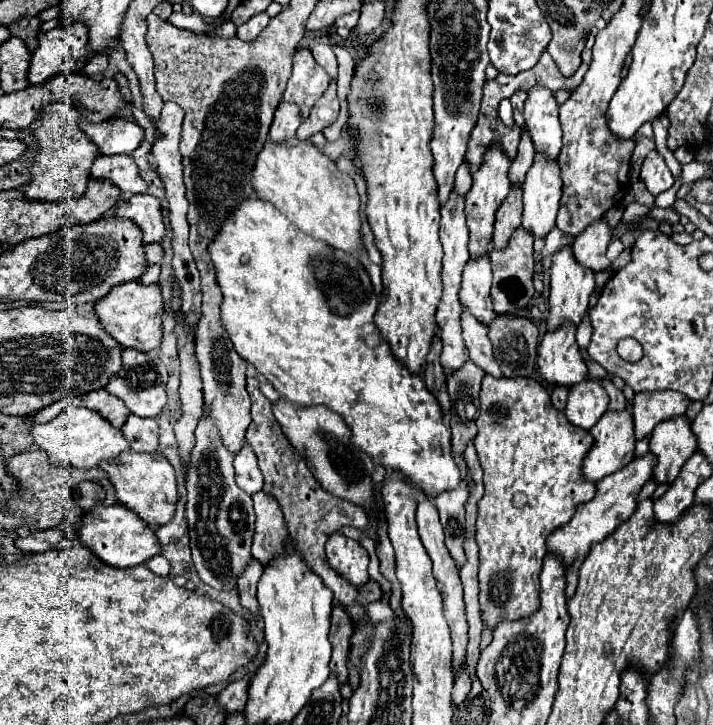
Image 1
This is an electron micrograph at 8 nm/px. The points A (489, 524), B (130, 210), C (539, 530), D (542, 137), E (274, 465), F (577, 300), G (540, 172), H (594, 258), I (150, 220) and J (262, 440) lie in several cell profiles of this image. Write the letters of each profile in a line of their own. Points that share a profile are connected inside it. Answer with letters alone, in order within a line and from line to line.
A C
B I
D
E J
F
G
H

